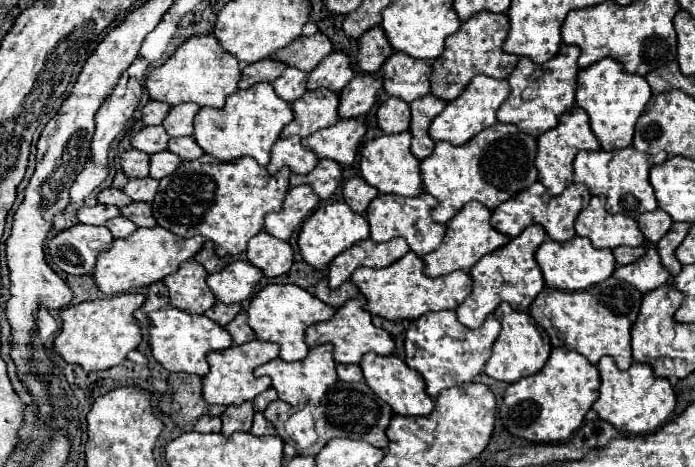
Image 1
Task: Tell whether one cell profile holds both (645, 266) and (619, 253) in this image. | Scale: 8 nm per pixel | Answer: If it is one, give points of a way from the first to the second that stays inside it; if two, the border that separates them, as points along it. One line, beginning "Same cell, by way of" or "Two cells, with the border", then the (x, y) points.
Two cells, with the border (618, 266), (626, 266), (627, 264), (632, 264), (635, 260), (638, 260), (641, 256), (643, 256), (646, 250), (644, 245)

